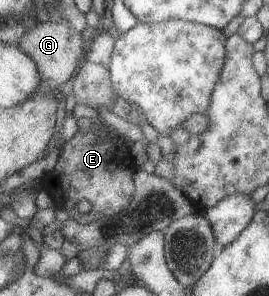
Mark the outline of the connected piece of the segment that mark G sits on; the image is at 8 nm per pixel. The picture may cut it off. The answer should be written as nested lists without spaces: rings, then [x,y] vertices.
[[[49,20],[47,23],[36,23],[17,40],[17,47],[26,56],[32,59],[36,65],[37,73],[42,81],[59,85],[66,81],[74,68],[78,66],[78,60],[82,58],[82,38],[80,33],[64,22]]]

